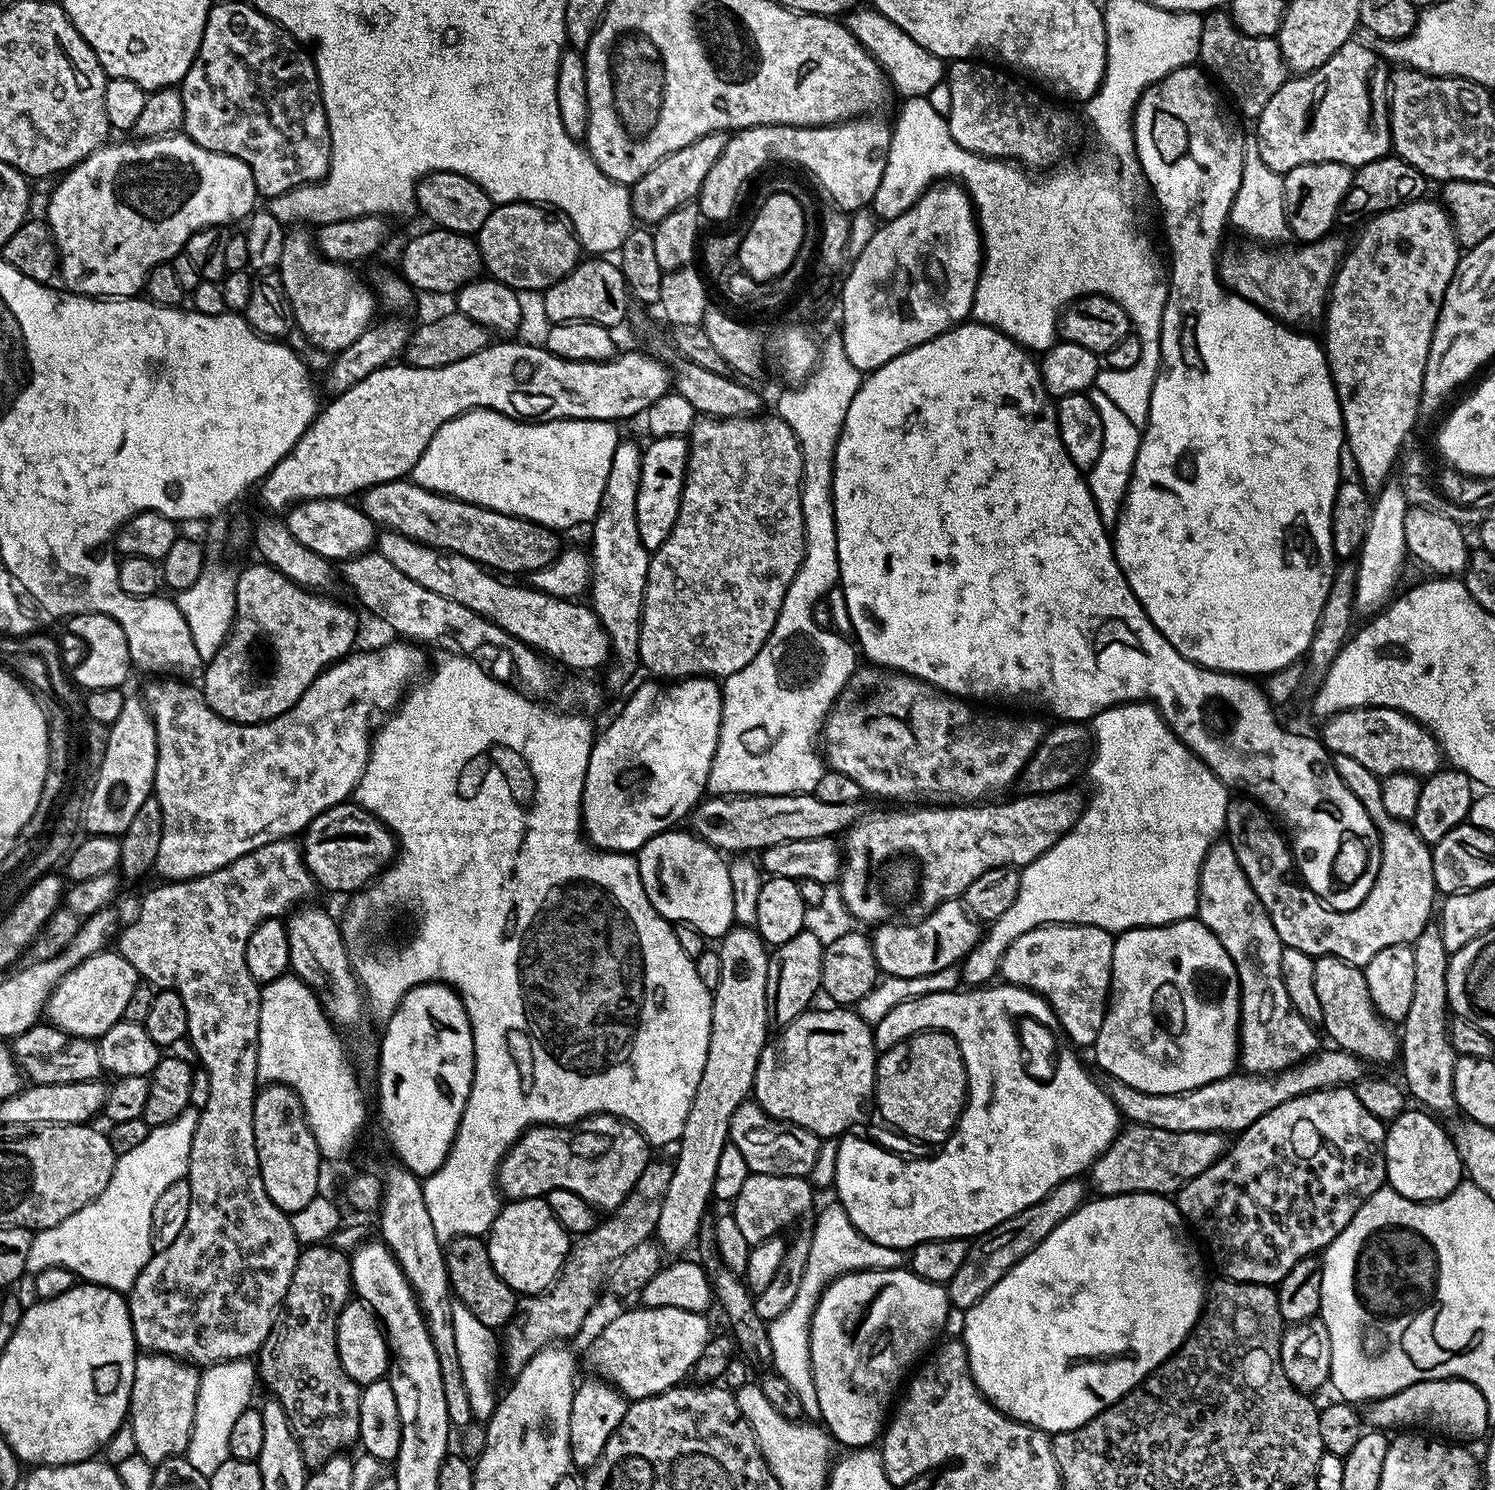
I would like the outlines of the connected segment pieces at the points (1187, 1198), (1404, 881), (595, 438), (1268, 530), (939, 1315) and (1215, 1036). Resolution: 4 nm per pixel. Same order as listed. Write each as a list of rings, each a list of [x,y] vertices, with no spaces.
[[[1337,1086],[1335,1088],[1326,1088],[1322,1092],[1307,1092],[1304,1096],[1295,1096],[1292,1100],[1282,1102],[1274,1106],[1266,1114],[1259,1116],[1250,1127],[1245,1128],[1243,1132],[1231,1141],[1230,1147],[1224,1155],[1218,1158],[1198,1178],[1186,1182],[1186,1186],[1175,1193],[1174,1203],[1180,1210],[1180,1215],[1189,1225],[1196,1227],[1196,1232],[1202,1239],[1208,1243],[1208,1248],[1212,1251],[1212,1260],[1221,1268],[1223,1275],[1230,1280],[1238,1280],[1242,1284],[1266,1284],[1269,1286],[1279,1285],[1290,1270],[1302,1258],[1307,1256],[1316,1256],[1323,1253],[1324,1249],[1332,1243],[1340,1231],[1347,1226],[1354,1218],[1356,1211],[1365,1204],[1369,1198],[1375,1194],[1379,1188],[1385,1187],[1386,1177],[1384,1174],[1384,1133],[1386,1131],[1385,1121],[1374,1118],[1362,1102],[1358,1102],[1355,1091],[1348,1086]]]
[[[1336,756],[1334,763],[1342,782],[1346,782],[1346,786],[1352,791],[1354,798],[1358,798],[1362,802],[1362,806],[1366,806],[1380,835],[1378,878],[1374,878],[1374,886],[1370,890],[1370,894],[1366,894],[1364,901],[1354,910],[1333,912],[1324,901],[1304,887],[1303,883],[1294,875],[1294,853],[1289,841],[1283,835],[1280,837],[1276,833],[1277,825],[1269,819],[1265,809],[1257,801],[1251,798],[1229,799],[1224,827],[1226,839],[1236,845],[1238,862],[1242,862],[1242,870],[1246,874],[1246,878],[1250,878],[1250,886],[1254,886],[1254,894],[1258,894],[1262,906],[1266,906],[1266,914],[1270,914],[1270,922],[1274,922],[1274,930],[1278,930],[1278,938],[1284,947],[1297,948],[1313,958],[1337,956],[1351,964],[1363,966],[1370,962],[1370,958],[1374,958],[1374,954],[1378,954],[1378,950],[1386,950],[1386,946],[1415,944],[1418,934],[1422,934],[1424,927],[1433,919],[1434,906],[1432,910],[1432,903],[1436,899],[1438,900],[1438,893],[1434,882],[1432,849],[1417,834],[1415,827],[1409,821],[1394,818],[1394,814],[1390,814],[1386,810],[1386,805],[1382,802],[1380,780],[1370,770],[1366,770],[1366,766],[1361,766],[1359,762],[1354,762],[1354,758],[1345,756]]]
[[[477,410],[464,412],[458,418],[446,422],[430,438],[430,446],[418,458],[418,462],[412,467],[410,476],[420,487],[428,492],[440,492],[443,496],[453,496],[455,500],[465,500],[471,504],[480,504],[495,512],[505,512],[507,516],[520,516],[524,520],[532,520],[536,524],[557,526],[556,524],[580,524],[591,522],[596,517],[598,506],[602,502],[602,490],[606,490],[606,474],[610,474],[610,462],[614,459],[614,450],[620,443],[621,433],[616,433],[617,425],[610,420],[545,420],[543,422],[525,422],[514,420],[510,416],[504,416],[500,412]]]
[[[1189,66],[1179,68],[1170,74],[1166,74],[1157,84],[1152,84],[1136,103],[1136,111],[1132,114],[1132,137],[1136,140],[1136,155],[1138,168],[1144,171],[1144,176],[1148,179],[1148,184],[1152,187],[1152,192],[1156,195],[1156,204],[1164,211],[1164,236],[1168,239],[1168,256],[1172,259],[1172,277],[1167,277],[1166,287],[1168,296],[1164,300],[1164,313],[1160,323],[1160,369],[1154,382],[1154,390],[1150,394],[1150,410],[1148,411],[1148,424],[1142,429],[1138,454],[1134,458],[1132,467],[1132,481],[1128,487],[1128,492],[1124,496],[1124,505],[1120,508],[1120,517],[1114,525],[1114,551],[1116,561],[1130,586],[1130,590],[1138,598],[1142,610],[1150,618],[1150,622],[1190,662],[1202,665],[1203,668],[1213,668],[1215,672],[1233,672],[1235,676],[1247,676],[1249,678],[1267,678],[1272,673],[1282,670],[1286,666],[1297,663],[1307,653],[1310,642],[1314,638],[1314,630],[1318,626],[1318,618],[1322,614],[1322,606],[1326,606],[1326,594],[1330,594],[1330,582],[1334,582],[1334,574],[1338,567],[1338,557],[1332,548],[1332,507],[1334,506],[1334,494],[1338,486],[1342,483],[1340,476],[1340,452],[1345,451],[1346,441],[1344,438],[1344,423],[1342,422],[1342,410],[1338,402],[1336,387],[1332,381],[1332,375],[1328,369],[1328,358],[1324,354],[1321,341],[1311,340],[1308,336],[1303,336],[1303,331],[1297,330],[1292,326],[1285,326],[1275,316],[1259,308],[1257,304],[1251,304],[1249,300],[1244,300],[1234,292],[1229,292],[1224,287],[1218,275],[1218,257],[1222,251],[1220,239],[1224,236],[1224,227],[1227,229],[1230,224],[1230,213],[1234,206],[1234,198],[1238,194],[1238,186],[1242,182],[1242,154],[1244,153],[1244,136],[1239,132],[1230,121],[1224,120],[1220,113],[1220,100],[1216,97],[1217,89],[1207,72],[1200,66]]]
[[[907,1267],[885,1272],[851,1272],[839,1276],[824,1289],[812,1319],[810,1358],[814,1386],[818,1390],[819,1419],[837,1445],[845,1444],[845,1449],[855,1450],[871,1445],[872,1439],[881,1435],[890,1405],[902,1381],[909,1375],[913,1365],[933,1347],[937,1339],[935,1336],[943,1330],[948,1320],[948,1312],[947,1287],[918,1278]]]
[[[1200,919],[1179,920],[1173,924],[1162,924],[1158,928],[1130,928],[1115,937],[1108,1011],[1104,1014],[1102,1030],[1098,1030],[1095,1052],[1097,1066],[1102,1071],[1109,1072],[1112,1080],[1121,1080],[1126,1086],[1134,1086],[1134,1090],[1142,1090],[1146,1094],[1189,1092],[1198,1086],[1206,1086],[1210,1082],[1233,1075],[1240,1054],[1240,983],[1230,954],[1226,954],[1222,942],[1218,942],[1216,935]]]

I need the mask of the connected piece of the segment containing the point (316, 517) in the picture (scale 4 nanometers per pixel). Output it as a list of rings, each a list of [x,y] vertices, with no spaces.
[[[344,498],[338,500],[305,500],[302,504],[294,504],[287,509],[286,523],[290,534],[294,534],[294,538],[298,538],[298,542],[302,542],[302,546],[314,550],[314,554],[324,557],[329,562],[351,560],[353,556],[359,556],[369,551],[378,536],[377,529],[364,511],[357,505],[355,508],[352,502]]]

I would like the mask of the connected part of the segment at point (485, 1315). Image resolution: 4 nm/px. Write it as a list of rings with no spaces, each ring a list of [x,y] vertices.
[[[457,1234],[452,1241],[447,1241],[444,1253],[448,1280],[452,1284],[451,1293],[464,1304],[478,1322],[483,1322],[493,1330],[503,1329],[516,1314],[518,1294],[494,1270],[490,1262],[487,1243],[478,1236]]]

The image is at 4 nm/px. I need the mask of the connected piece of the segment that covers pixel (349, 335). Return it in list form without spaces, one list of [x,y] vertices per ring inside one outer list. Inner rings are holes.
[[[293,227],[285,235],[278,271],[282,286],[286,286],[286,298],[290,298],[295,327],[324,352],[335,354],[346,350],[373,323],[372,311],[378,308],[373,289],[359,284],[349,265],[326,260],[307,227]]]

